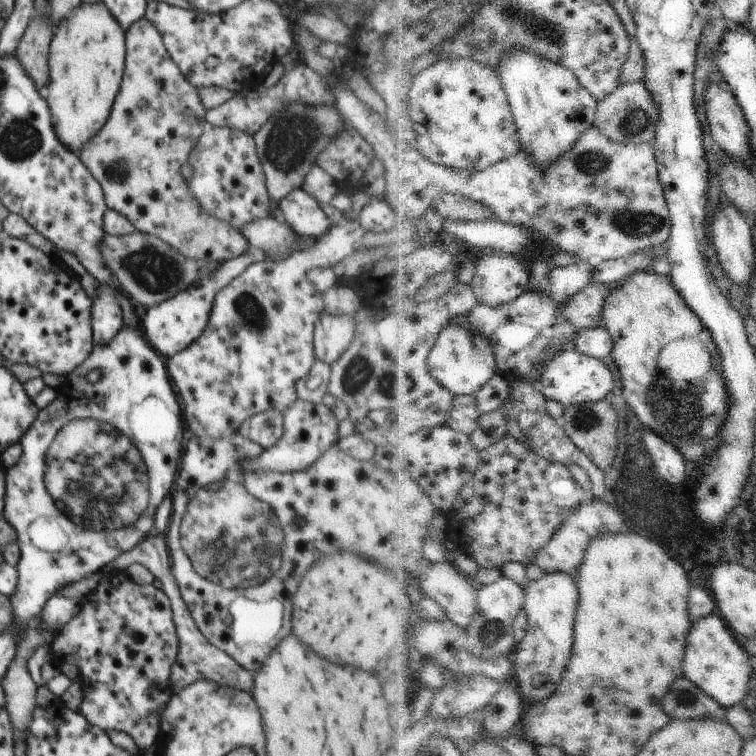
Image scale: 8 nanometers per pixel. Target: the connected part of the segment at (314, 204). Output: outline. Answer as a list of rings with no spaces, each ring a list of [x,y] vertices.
[[[302,188],[293,190],[279,201],[280,212],[298,237],[318,239],[332,222],[319,203]]]

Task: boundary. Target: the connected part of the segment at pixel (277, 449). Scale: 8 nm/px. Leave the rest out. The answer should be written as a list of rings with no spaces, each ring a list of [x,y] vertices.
[[[298,399],[294,405],[283,412],[284,434],[273,447],[254,459],[243,459],[241,467],[243,471],[257,471],[264,469],[272,472],[305,471],[324,453],[328,453],[329,448],[339,440],[338,427],[339,420],[333,413],[332,408],[324,403],[313,403]]]

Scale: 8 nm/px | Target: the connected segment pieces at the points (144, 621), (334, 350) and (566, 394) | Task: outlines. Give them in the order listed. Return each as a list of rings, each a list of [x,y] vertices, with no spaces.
[[[110,572],[109,574],[104,574],[97,587],[81,600],[81,607],[80,612],[59,630],[59,634],[56,636],[56,640],[53,640],[51,646],[52,654],[58,654],[64,660],[68,660],[68,656],[70,656],[74,660],[74,672],[79,673],[79,676],[84,676],[85,680],[90,680],[90,686],[94,686],[94,694],[88,694],[88,698],[84,696],[82,707],[79,709],[79,712],[87,718],[87,721],[105,731],[112,729],[126,732],[134,739],[137,749],[145,753],[154,748],[155,740],[159,734],[159,718],[162,716],[162,710],[164,710],[174,694],[170,675],[172,675],[172,668],[179,651],[179,638],[173,621],[170,599],[162,589],[158,589],[152,584],[141,585],[135,583],[128,578],[125,572]]]
[[[323,312],[314,327],[315,357],[329,365],[336,362],[351,345],[356,335],[354,327],[355,320],[350,315],[333,317]]]
[[[572,346],[564,354],[550,362],[540,385],[548,399],[562,402],[567,407],[571,407],[576,404],[593,405],[612,398],[616,380],[614,380],[612,370],[604,364],[601,358],[590,356]]]

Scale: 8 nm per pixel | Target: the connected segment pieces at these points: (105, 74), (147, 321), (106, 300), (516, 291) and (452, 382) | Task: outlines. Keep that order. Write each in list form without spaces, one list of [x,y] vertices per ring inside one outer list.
[[[102,1],[94,4],[82,2],[74,9],[74,14],[69,14],[69,16],[66,22],[62,22],[62,26],[58,26],[54,40],[50,44],[50,58],[48,58],[50,94],[47,103],[52,116],[56,118],[58,140],[68,150],[78,153],[86,140],[91,139],[104,126],[109,117],[125,71],[126,33],[123,26]]]
[[[249,246],[247,252],[221,264],[217,271],[214,271],[208,277],[203,277],[189,289],[180,291],[171,299],[166,299],[147,309],[146,315],[140,322],[140,328],[149,345],[167,357],[174,356],[187,349],[207,327],[216,293],[239,274],[242,274],[252,263],[268,261],[269,256],[265,256],[261,248]]]
[[[100,283],[100,294],[92,300],[91,325],[93,328],[93,344],[106,345],[123,328],[123,314],[117,301],[114,287]]]
[[[498,251],[483,256],[478,262],[474,291],[479,302],[500,307],[518,300],[529,290],[533,271],[516,256]]]
[[[460,321],[452,322],[442,331],[440,340],[429,356],[429,367],[434,378],[455,396],[476,395],[499,372],[498,357],[490,339],[466,328]]]

